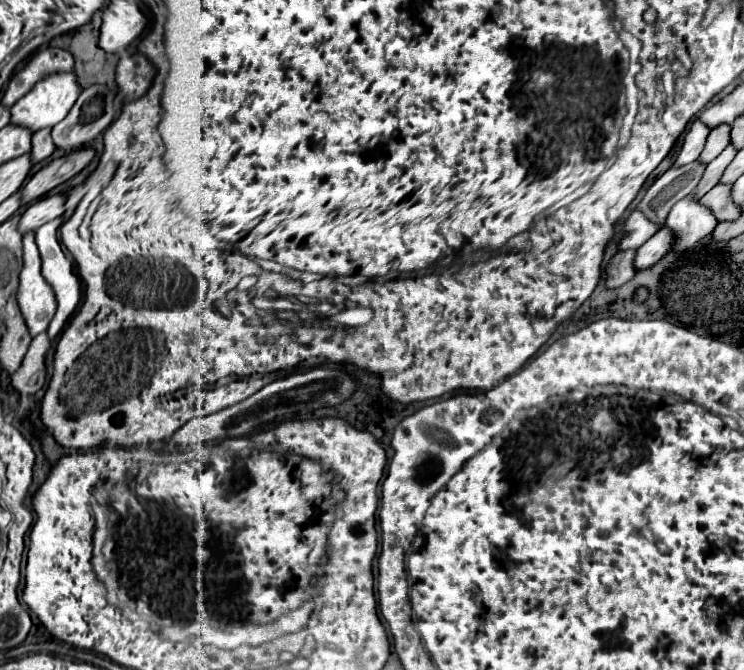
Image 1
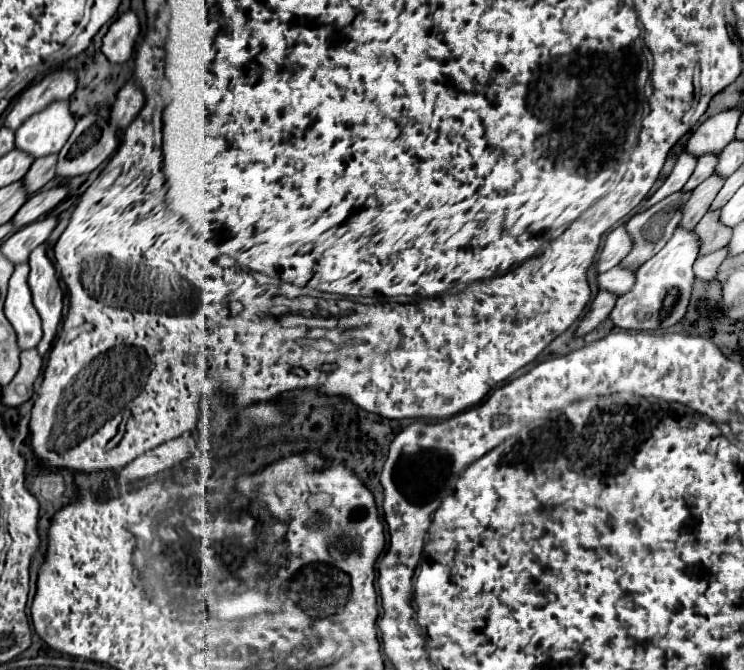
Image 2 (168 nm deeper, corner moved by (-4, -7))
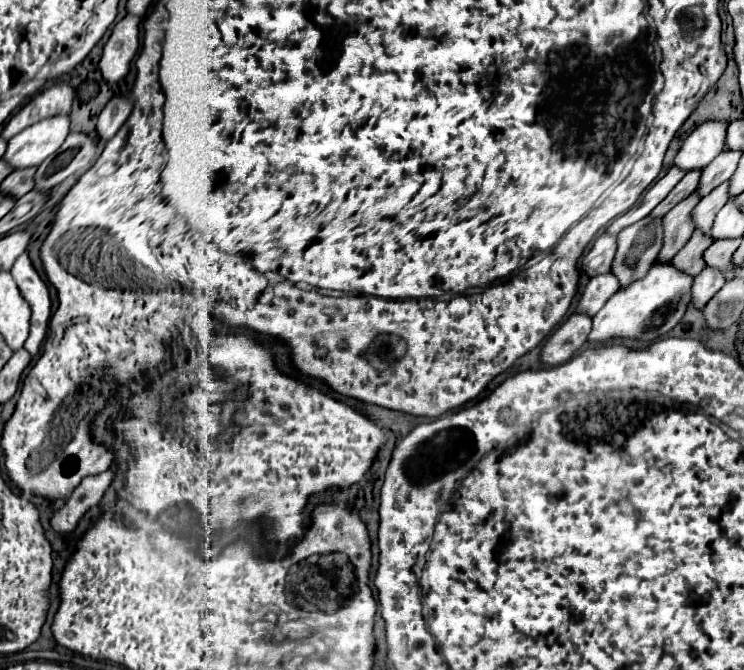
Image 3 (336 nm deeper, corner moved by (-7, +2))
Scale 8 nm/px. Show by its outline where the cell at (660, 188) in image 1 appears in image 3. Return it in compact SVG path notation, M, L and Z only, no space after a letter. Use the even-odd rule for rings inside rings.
M652 216L630 224L618 234L618 252L612 262L612 272L618 276L622 286L646 274L646 268L650 268L650 264L656 260L662 242L662 218Z

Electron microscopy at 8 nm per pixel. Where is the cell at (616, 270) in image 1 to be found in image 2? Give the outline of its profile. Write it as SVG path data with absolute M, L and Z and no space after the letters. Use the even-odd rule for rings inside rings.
M599 291L599 295L595 297L595 301L591 303L587 315L579 321L577 325L577 331L575 331L575 337L583 337L587 333L591 333L601 321L607 319L607 315L611 313L613 305L615 305L617 297L613 293L605 293L605 291Z

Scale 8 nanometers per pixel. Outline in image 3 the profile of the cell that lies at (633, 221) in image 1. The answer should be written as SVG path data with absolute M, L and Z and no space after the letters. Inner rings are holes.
M604 232L592 246L592 250L588 252L588 256L582 260L582 268L588 276L598 276L604 272L610 272L610 264L614 260L616 254L616 236Z

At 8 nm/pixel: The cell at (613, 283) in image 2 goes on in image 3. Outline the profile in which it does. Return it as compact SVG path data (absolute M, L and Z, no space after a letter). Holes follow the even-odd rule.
M612 272L594 276L588 282L588 286L586 286L586 290L584 290L582 298L580 298L578 312L586 312L586 314L594 316L608 302L608 298L614 292L618 292L618 288L620 288L620 282L618 282L618 278Z

